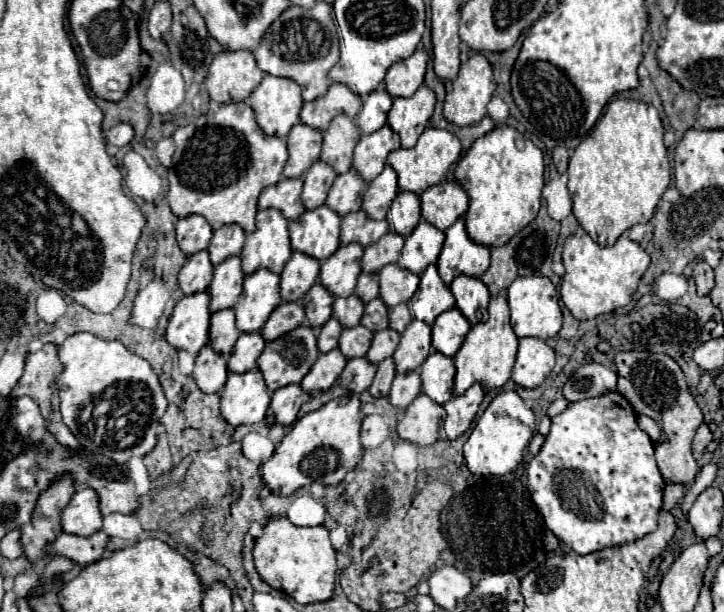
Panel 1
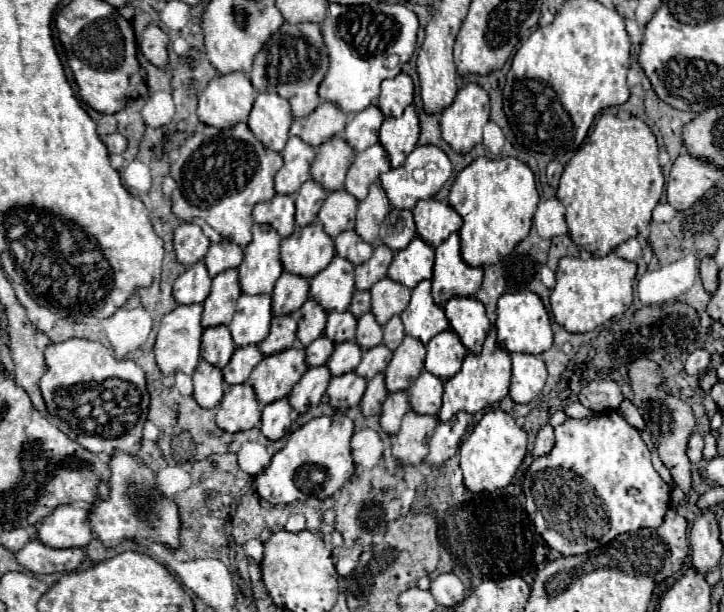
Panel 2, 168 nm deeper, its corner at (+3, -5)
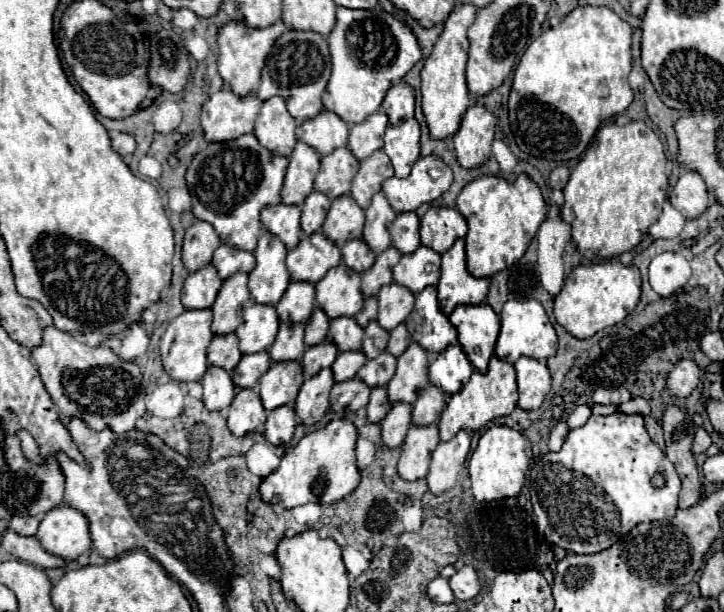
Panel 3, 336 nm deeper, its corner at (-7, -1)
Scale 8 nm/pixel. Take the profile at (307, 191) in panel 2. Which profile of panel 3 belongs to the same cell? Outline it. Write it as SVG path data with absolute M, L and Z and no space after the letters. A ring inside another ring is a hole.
M313 190L313 192L305 198L305 202L303 202L303 206L301 206L301 208L303 208L301 228L303 228L303 232L305 232L307 236L313 234L313 232L317 232L317 230L321 230L329 206L331 206L331 200L329 200L323 192Z

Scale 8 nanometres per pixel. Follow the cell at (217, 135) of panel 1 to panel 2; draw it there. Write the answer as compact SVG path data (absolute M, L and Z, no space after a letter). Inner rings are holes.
M247 124L229 130L203 126L177 150L171 162L171 176L177 182L173 190L173 214L203 228L211 242L231 240L245 248L251 242L251 210L259 202L275 196L273 178L283 166L279 152L265 148Z

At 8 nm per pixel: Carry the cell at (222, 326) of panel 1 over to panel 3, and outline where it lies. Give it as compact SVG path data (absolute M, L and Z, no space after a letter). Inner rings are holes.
M217 334L217 336L213 336L213 340L207 348L207 360L213 366L221 366L227 372L231 372L241 360L239 340L235 338L235 334Z

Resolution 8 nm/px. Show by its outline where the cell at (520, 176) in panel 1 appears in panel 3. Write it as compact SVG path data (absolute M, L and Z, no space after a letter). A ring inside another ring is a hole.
M519 174L515 180L505 180L501 176L479 176L471 180L457 198L457 210L469 224L465 236L467 268L477 278L491 278L519 260L547 216L543 194L527 174Z

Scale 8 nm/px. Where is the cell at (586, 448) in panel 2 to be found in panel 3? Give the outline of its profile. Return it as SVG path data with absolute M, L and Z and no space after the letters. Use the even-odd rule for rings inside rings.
M615 412L611 416L589 416L585 426L573 428L559 452L545 454L529 472L529 492L533 510L537 516L537 528L543 532L545 540L553 546L561 546L573 554L595 554L613 546L621 536L625 536L639 522L671 520L677 512L677 498L681 492L681 482L675 466L663 456L659 446L649 438L643 416L629 416ZM655 472L665 474L665 486L653 488L651 476Z

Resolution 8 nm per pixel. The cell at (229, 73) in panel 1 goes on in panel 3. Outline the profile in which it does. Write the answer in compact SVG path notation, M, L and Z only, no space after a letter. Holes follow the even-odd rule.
M223 88L203 104L201 126L209 142L233 140L241 134L253 132L261 100L255 92L239 98L233 90Z

